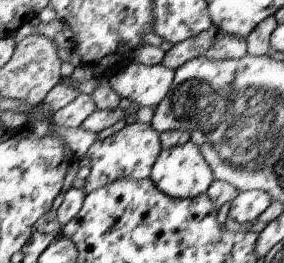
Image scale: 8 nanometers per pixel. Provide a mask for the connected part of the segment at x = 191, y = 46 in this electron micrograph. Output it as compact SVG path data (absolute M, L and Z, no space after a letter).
M212 26L194 37L189 37L186 41L174 44L165 53L162 65L175 70L195 57L229 60L243 58L247 55L245 39L221 33L217 27Z

